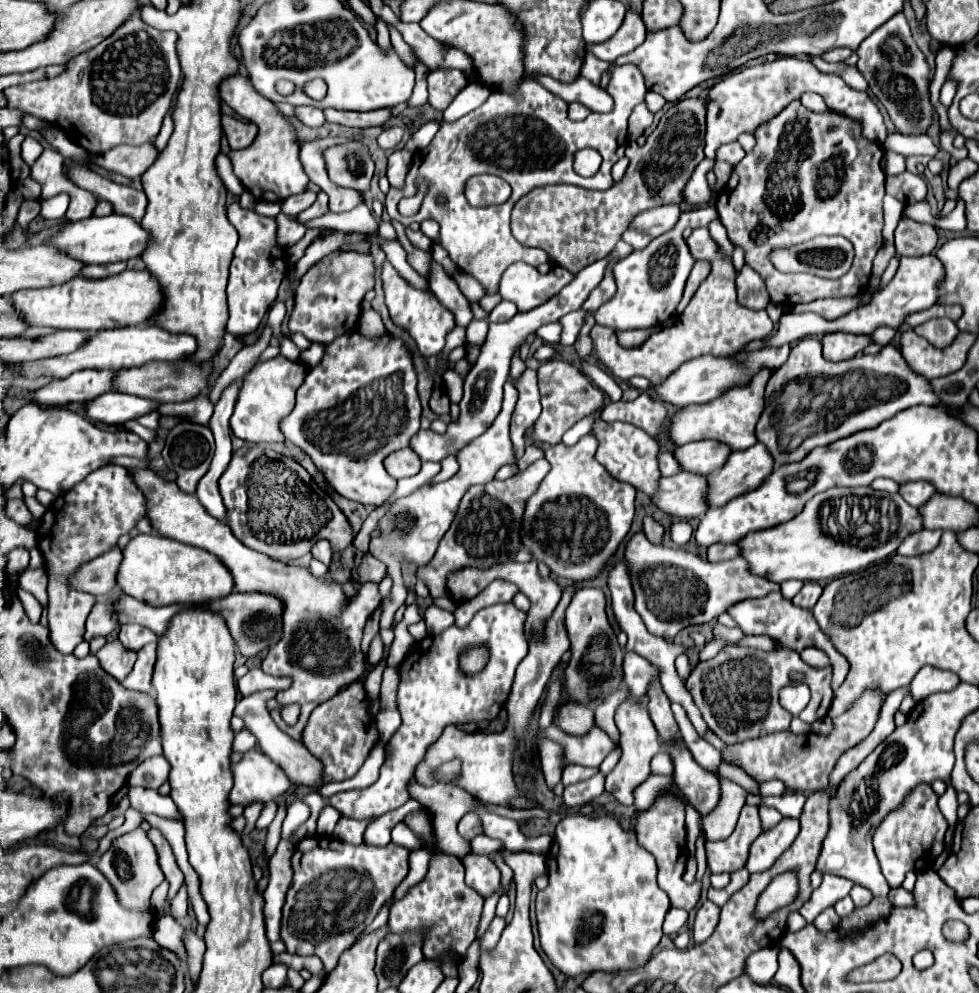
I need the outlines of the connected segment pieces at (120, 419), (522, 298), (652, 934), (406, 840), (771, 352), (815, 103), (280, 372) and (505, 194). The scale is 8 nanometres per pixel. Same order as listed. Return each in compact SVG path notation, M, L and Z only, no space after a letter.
M104 392L98 398L82 402L86 416L94 422L104 422L112 426L122 426L128 420L144 416L156 410L156 402L148 398L136 398L120 392Z
M518 262L508 266L502 274L498 294L502 300L514 302L520 312L528 312L558 294L570 280L572 274L560 270L560 266L552 268L548 274L540 274L534 266Z
M582 814L566 816L556 826L556 836L554 836L554 842L546 856L546 868L548 868L548 886L544 890L540 890L536 896L536 920L538 920L542 950L546 952L546 956L550 958L550 962L556 968L560 968L566 976L578 976L578 974L590 974L592 970L612 970L612 972L632 970L632 968L644 966L650 960L654 948L658 946L658 942L662 938L662 922L664 922L666 912L670 910L670 902L668 902L668 896L656 884L656 864L654 864L652 854L648 854L636 842L636 834L632 830L624 830L614 816L598 816L598 818L590 818L590 816L582 816Z
M400 822L394 830L392 830L392 842L398 846L404 846L409 850L422 848L422 841L416 834L412 834L412 830L408 830L408 826L404 826L404 822Z
M784 344L780 348L762 348L762 350L756 350L756 352L740 354L736 358L706 354L706 356L694 358L690 362L684 362L680 368L676 368L662 384L656 386L656 392L662 398L662 402L672 404L672 406L704 404L704 402L718 398L730 386L736 386L736 384L742 386L744 382L748 382L748 378L752 378L752 374L756 374L756 370L760 370L760 366L768 366L770 370L780 368L788 360L788 354L790 354L788 344Z
M811 92L802 94L801 103L814 112L824 112L829 109L820 95Z
M282 354L266 362L258 362L250 372L246 372L238 400L236 400L234 414L230 418L230 426L234 434L246 442L284 444L286 438L280 434L278 424L280 424L280 418L292 412L296 386L300 386L306 372L308 368L302 362L292 362L284 358Z
M482 174L472 176L466 182L464 194L472 206L489 206L505 202L511 195L511 189L500 177Z

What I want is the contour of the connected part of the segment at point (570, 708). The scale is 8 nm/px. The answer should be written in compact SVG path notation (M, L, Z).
M568 704L556 712L556 724L570 734L586 734L592 724L592 710L584 704Z

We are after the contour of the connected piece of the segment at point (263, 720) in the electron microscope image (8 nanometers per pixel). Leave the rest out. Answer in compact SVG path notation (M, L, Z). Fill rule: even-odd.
M262 690L262 692L254 692L254 694L248 694L248 696L242 696L242 700L238 700L238 704L234 708L234 716L244 720L244 728L256 736L258 746L262 748L262 752L284 770L284 774L290 778L292 784L306 784L306 786L312 786L312 788L322 786L320 760L316 760L312 754L308 754L308 750L298 740L294 740L288 734L280 732L280 728L270 718L266 702L270 698L274 698L274 696L276 696L276 690Z

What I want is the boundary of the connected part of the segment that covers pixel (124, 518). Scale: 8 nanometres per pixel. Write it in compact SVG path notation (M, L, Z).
M108 464L94 470L82 482L74 484L68 492L56 498L56 502L50 506L50 512L52 526L48 526L48 516L44 516L36 530L38 548L44 554L48 570L50 638L60 652L72 654L74 648L84 640L84 622L96 598L92 598L92 594L68 590L68 574L76 570L80 562L88 562L88 558L96 558L104 554L104 550L112 548L122 534L128 534L136 526L136 520L146 516L146 508L144 496L132 482L128 470Z

